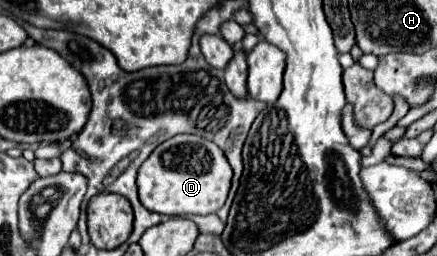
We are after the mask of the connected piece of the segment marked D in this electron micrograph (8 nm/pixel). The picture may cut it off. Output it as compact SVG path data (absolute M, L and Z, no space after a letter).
M180 133L160 143L138 171L138 195L146 209L162 215L210 215L216 213L230 191L232 167L222 149L200 135Z

